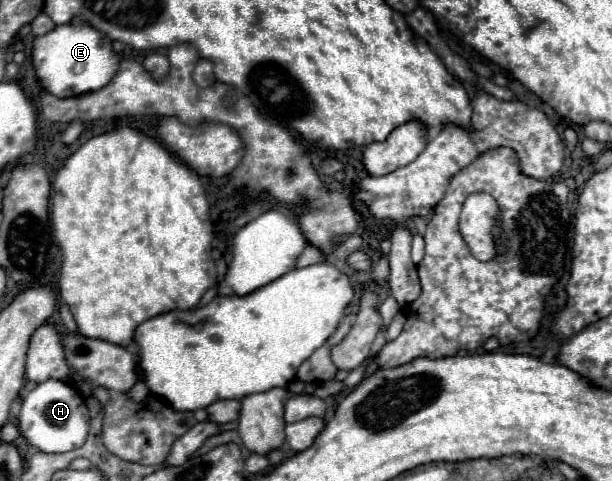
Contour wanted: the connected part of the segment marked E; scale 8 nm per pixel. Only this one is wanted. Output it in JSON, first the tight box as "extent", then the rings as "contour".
{"extent":[32,18,118,96],"contour":[[[80,18],[72,20],[72,24],[56,26],[52,32],[34,38],[32,42],[32,62],[40,86],[54,96],[76,96],[76,92],[94,92],[112,80],[116,74],[118,62],[112,52],[112,42],[106,40],[102,32],[96,28],[88,28]]]}

